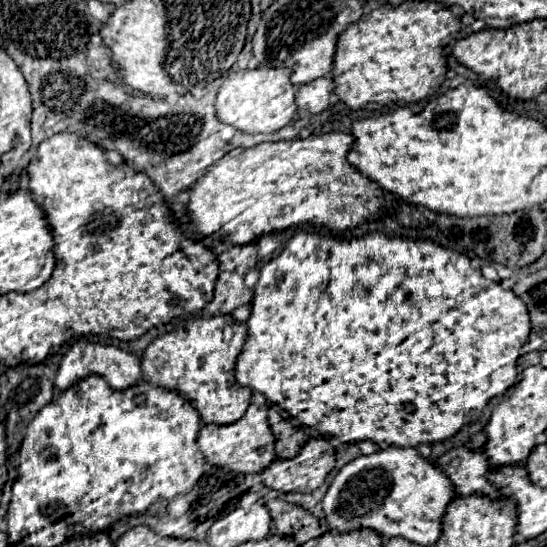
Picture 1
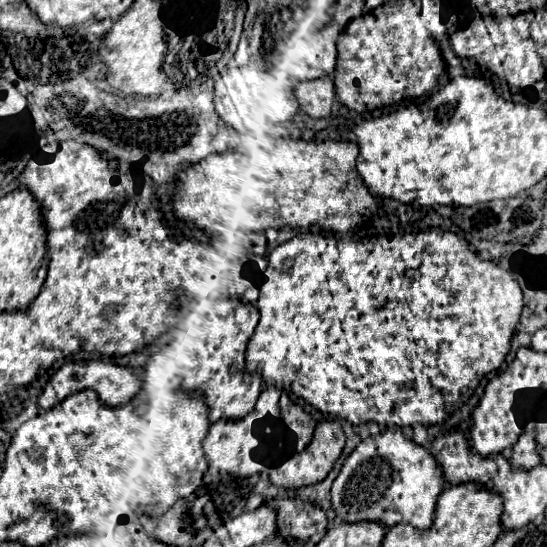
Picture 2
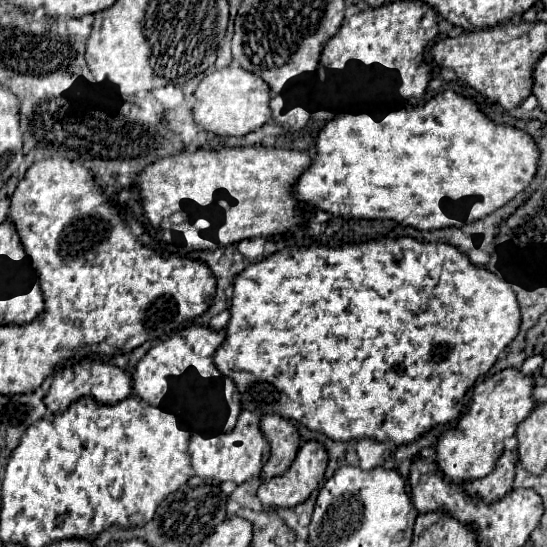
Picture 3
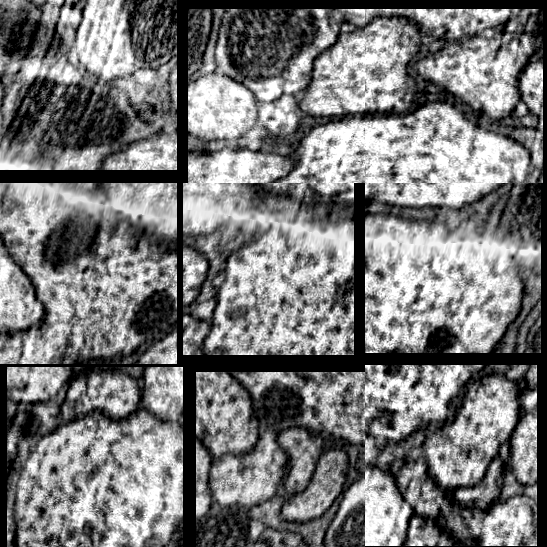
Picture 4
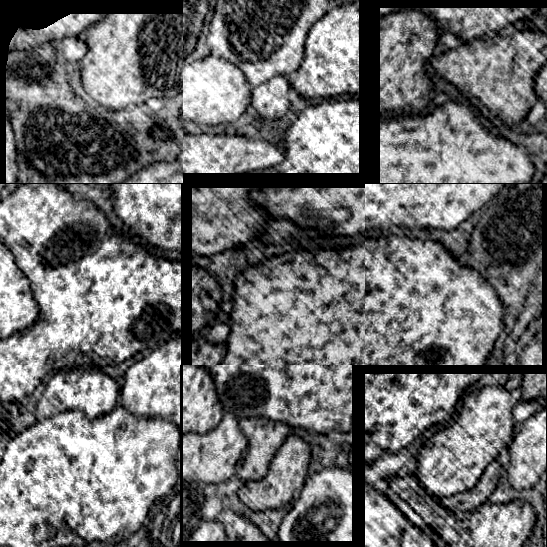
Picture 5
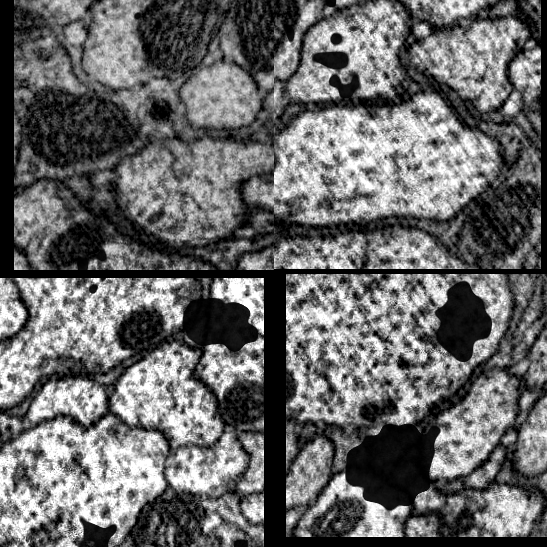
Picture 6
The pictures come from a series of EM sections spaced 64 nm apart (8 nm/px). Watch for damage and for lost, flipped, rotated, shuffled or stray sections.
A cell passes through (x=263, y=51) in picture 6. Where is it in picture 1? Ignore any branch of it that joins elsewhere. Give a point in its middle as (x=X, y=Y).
(x=299, y=31)

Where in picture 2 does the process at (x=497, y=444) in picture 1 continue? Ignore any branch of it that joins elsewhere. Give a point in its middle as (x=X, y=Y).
(x=496, y=422)

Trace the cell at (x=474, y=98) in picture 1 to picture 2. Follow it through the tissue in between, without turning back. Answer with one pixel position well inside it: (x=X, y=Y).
(x=459, y=147)

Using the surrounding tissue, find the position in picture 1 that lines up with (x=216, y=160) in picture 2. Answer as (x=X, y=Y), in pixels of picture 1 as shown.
(x=215, y=162)

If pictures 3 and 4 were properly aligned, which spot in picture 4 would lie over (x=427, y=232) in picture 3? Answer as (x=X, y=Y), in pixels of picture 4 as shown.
(x=419, y=211)

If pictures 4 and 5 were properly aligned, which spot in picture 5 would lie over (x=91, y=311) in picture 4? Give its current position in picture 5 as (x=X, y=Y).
(x=90, y=312)

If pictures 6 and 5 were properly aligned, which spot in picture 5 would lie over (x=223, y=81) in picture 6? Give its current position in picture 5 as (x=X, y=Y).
(x=204, y=75)

